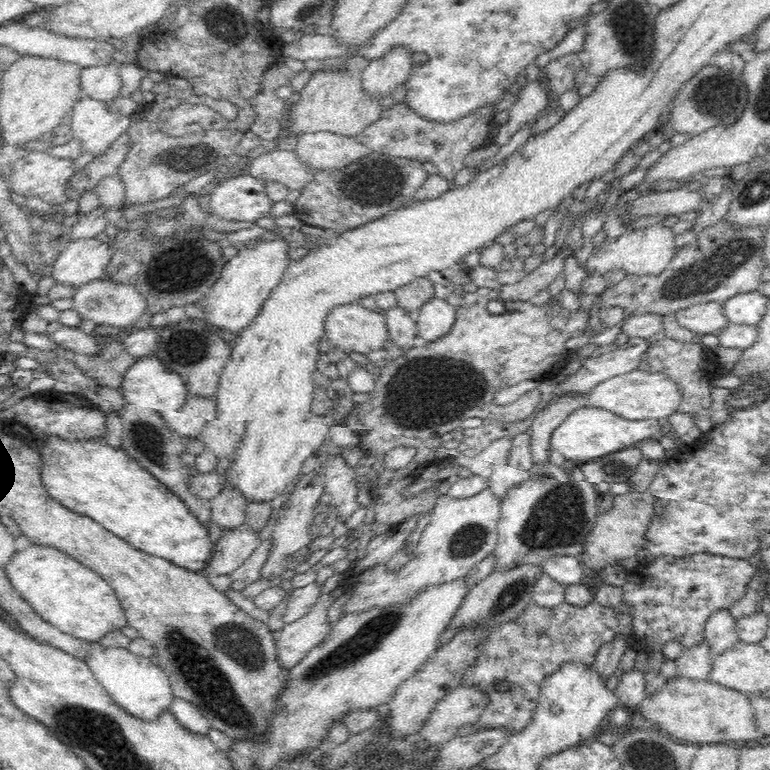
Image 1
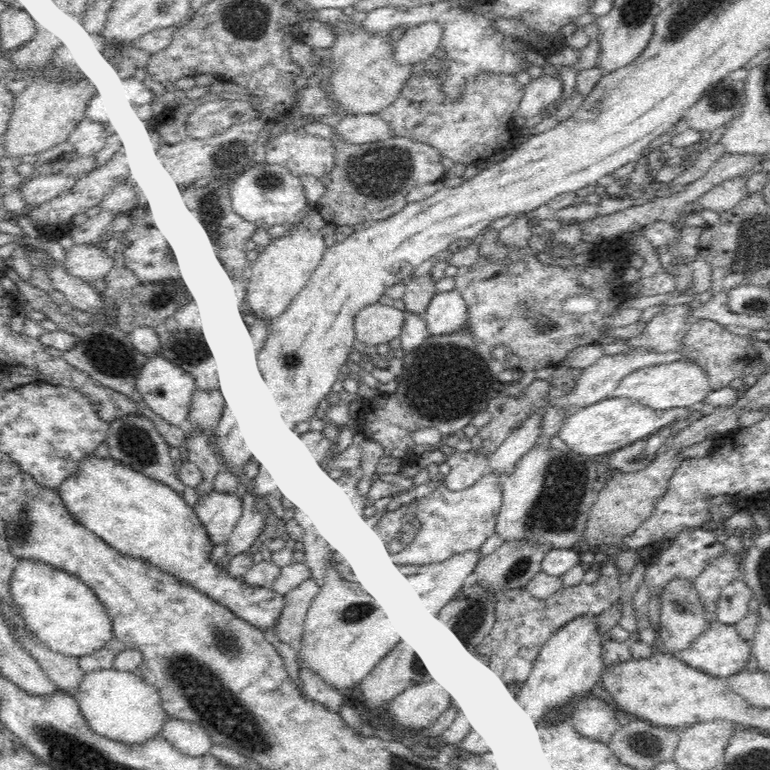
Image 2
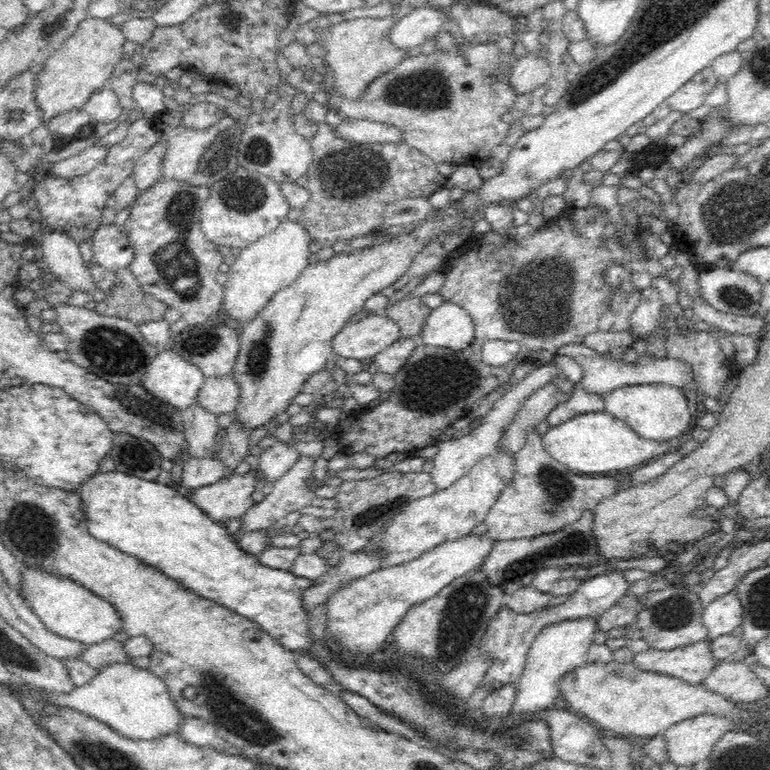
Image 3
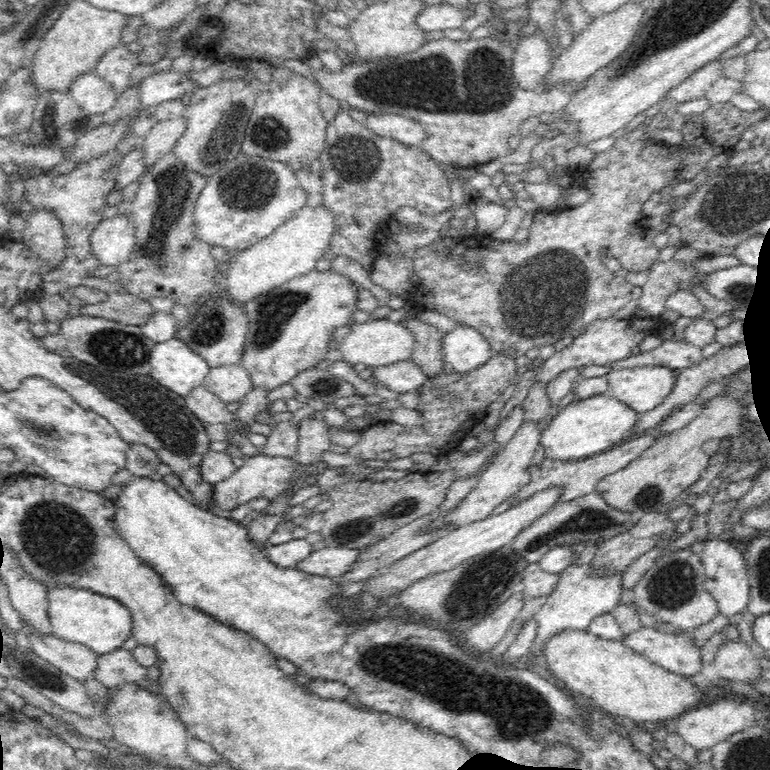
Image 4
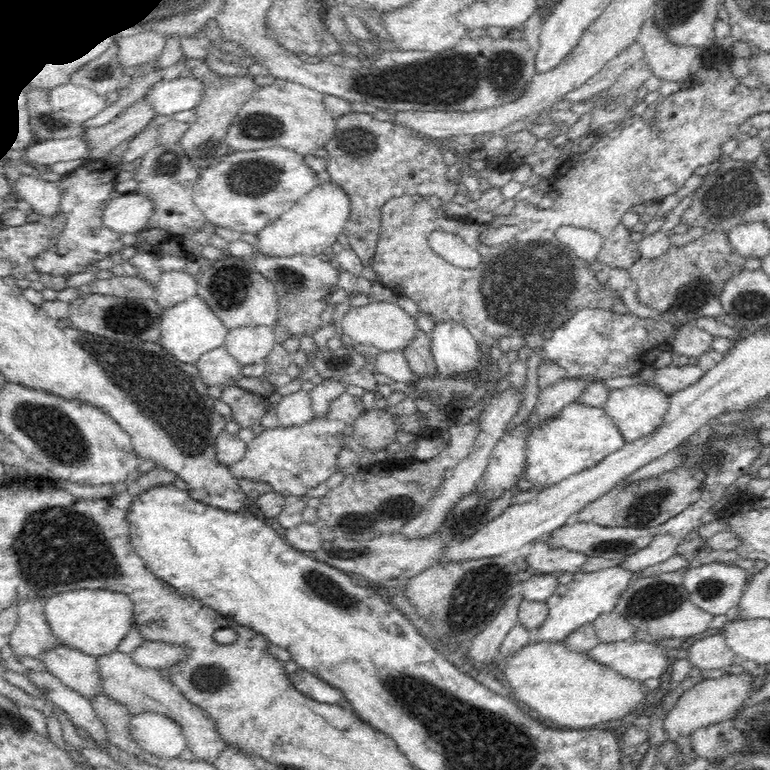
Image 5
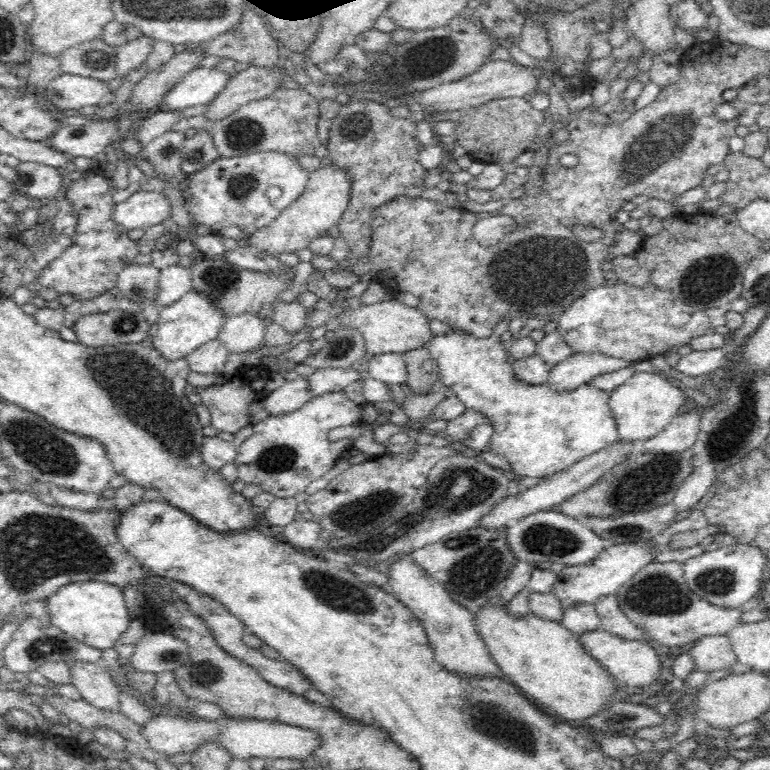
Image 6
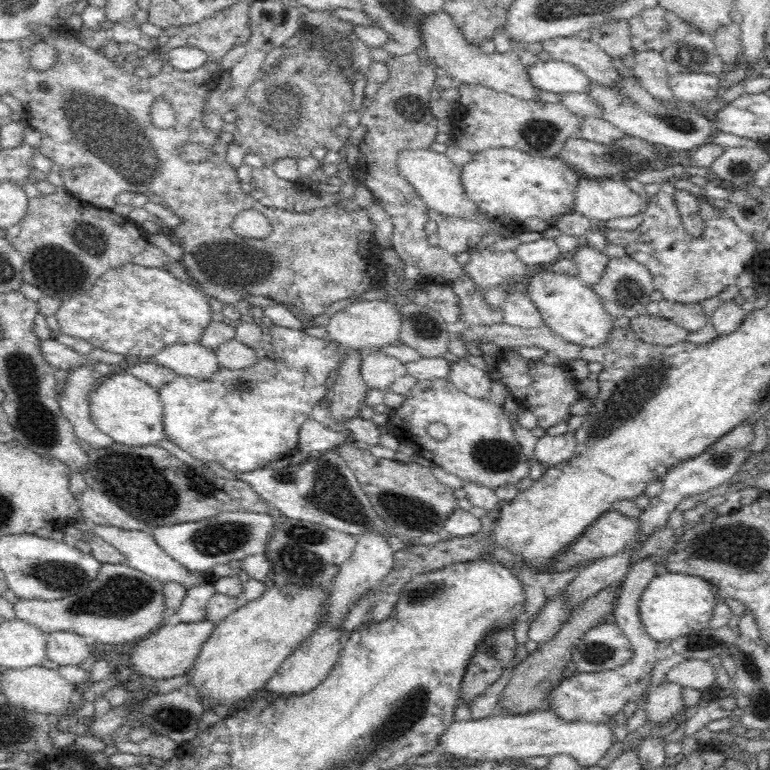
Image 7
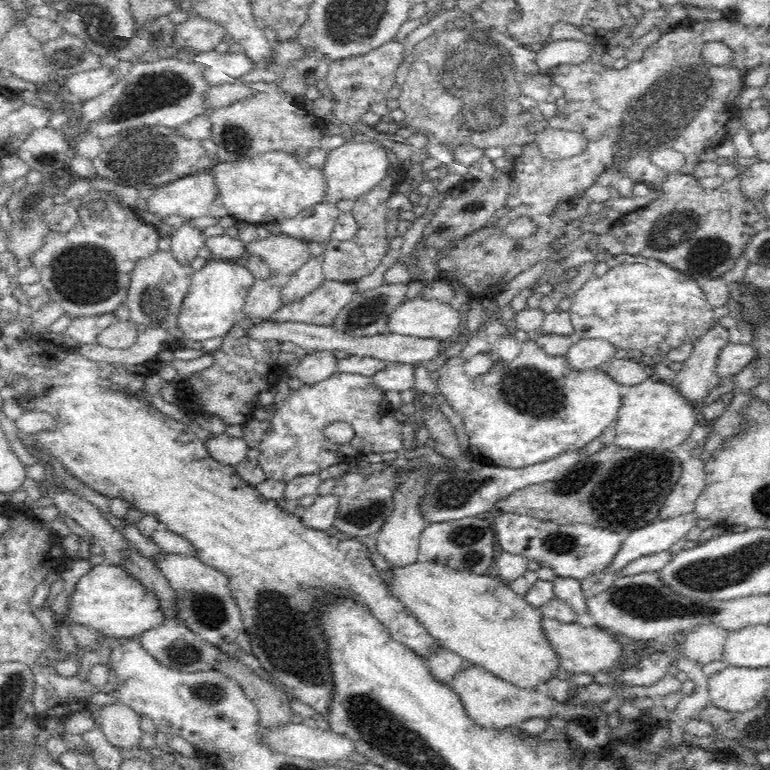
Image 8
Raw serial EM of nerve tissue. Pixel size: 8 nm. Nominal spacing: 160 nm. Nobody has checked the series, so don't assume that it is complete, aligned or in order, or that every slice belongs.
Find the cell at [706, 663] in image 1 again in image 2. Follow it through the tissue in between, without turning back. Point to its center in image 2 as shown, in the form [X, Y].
[683, 617]

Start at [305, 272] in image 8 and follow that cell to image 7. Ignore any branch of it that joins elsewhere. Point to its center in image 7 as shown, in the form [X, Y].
[472, 312]

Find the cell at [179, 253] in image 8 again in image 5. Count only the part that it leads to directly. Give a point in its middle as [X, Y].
[175, 287]

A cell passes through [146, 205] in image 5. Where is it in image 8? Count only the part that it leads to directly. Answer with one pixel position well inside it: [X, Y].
[195, 196]

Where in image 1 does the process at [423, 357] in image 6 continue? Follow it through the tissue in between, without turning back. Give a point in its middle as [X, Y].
[409, 299]

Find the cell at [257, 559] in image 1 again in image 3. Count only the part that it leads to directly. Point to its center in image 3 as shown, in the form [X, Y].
[291, 495]

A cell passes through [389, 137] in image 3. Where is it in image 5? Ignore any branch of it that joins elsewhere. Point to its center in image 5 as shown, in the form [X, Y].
[615, 31]

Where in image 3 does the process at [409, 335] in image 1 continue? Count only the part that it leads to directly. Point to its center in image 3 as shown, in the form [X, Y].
[390, 361]

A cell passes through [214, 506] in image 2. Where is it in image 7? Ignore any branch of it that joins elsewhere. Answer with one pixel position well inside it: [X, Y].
[480, 448]

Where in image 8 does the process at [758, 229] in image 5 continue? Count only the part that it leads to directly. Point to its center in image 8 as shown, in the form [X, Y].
[757, 182]

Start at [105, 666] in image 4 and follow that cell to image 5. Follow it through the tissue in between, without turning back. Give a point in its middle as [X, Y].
[141, 690]

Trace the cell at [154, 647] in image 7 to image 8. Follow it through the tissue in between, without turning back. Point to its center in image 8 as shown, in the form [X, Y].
[585, 651]

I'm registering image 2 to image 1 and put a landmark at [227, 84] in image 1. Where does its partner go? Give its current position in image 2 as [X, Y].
[249, 80]

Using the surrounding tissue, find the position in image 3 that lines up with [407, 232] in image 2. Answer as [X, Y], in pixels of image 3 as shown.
[396, 246]

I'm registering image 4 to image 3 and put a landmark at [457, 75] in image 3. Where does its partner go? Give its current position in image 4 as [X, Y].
[455, 83]

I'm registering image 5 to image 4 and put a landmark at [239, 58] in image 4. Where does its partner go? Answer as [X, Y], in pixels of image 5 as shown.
[227, 69]

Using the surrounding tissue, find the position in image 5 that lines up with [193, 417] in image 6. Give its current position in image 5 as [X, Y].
[206, 411]

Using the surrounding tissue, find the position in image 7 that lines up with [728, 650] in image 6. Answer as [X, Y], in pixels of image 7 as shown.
[41, 650]

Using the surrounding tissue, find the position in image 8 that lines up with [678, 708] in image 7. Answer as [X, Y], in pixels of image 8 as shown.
[99, 712]

